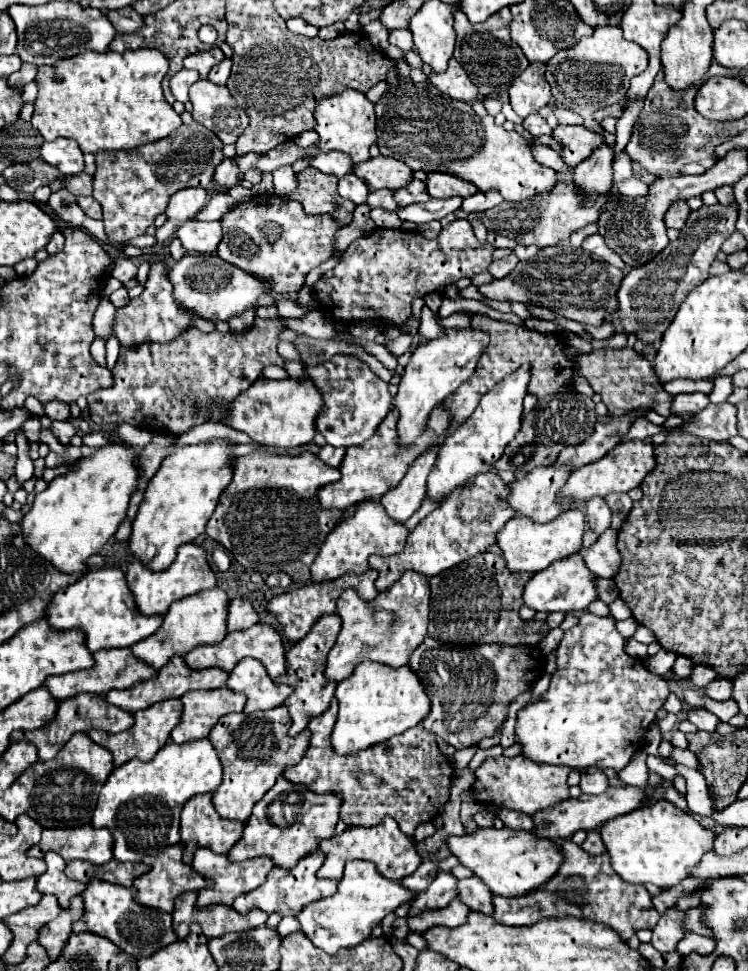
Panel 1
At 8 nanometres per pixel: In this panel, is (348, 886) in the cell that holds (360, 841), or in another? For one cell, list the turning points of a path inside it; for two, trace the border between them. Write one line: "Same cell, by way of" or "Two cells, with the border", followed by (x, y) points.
Two cells, with the border (337, 883), (342, 879), (346, 862), (350, 860), (373, 862), (382, 876), (385, 876), (388, 880), (400, 881)

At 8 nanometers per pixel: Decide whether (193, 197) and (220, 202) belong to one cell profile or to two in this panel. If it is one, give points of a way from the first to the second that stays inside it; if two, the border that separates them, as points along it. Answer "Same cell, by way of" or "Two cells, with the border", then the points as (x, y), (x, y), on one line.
Two cells, with the border (196, 219), (196, 214), (198, 214), (200, 210), (203, 210), (204, 206), (207, 204), (207, 201), (210, 197), (210, 192)

